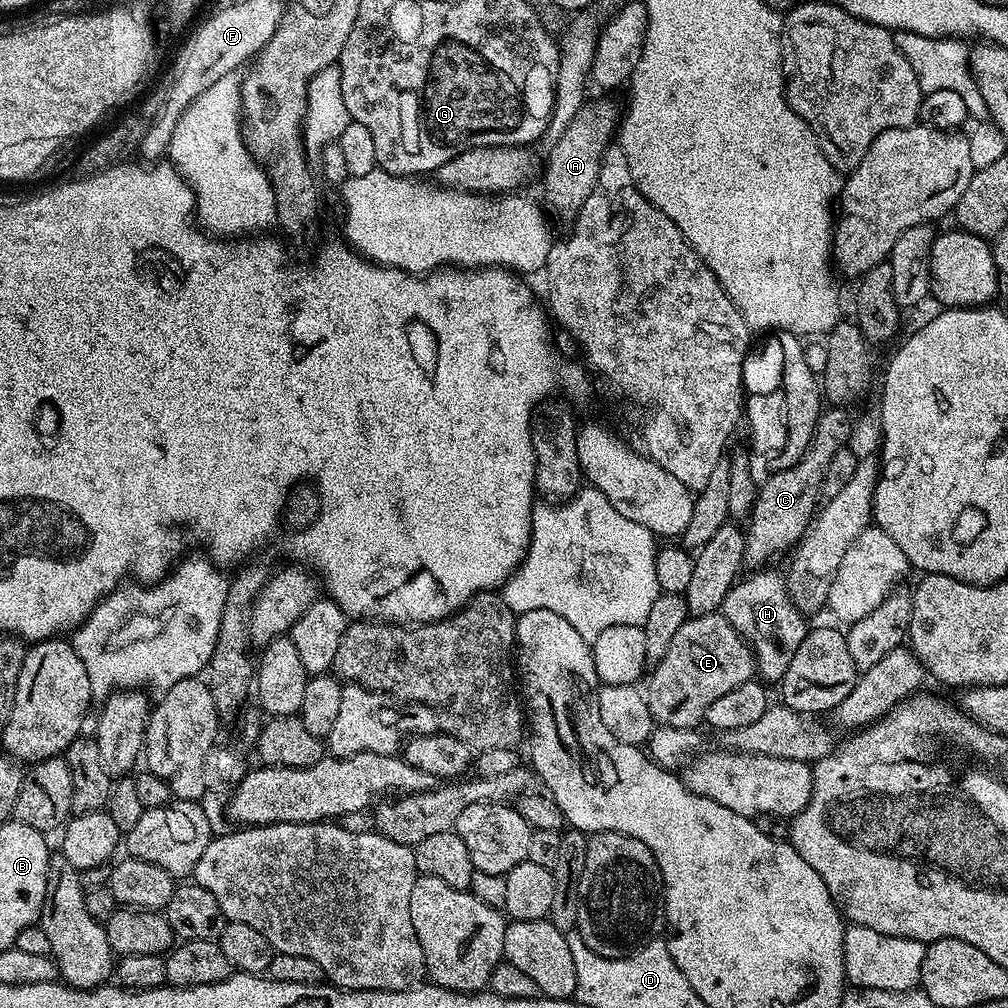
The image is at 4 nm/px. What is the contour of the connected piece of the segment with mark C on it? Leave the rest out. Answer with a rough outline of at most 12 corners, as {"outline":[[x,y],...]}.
{"outline":[[840,406],[820,413],[794,466],[759,485],[744,564],[795,549],[821,503],[830,458],[852,436]]}

